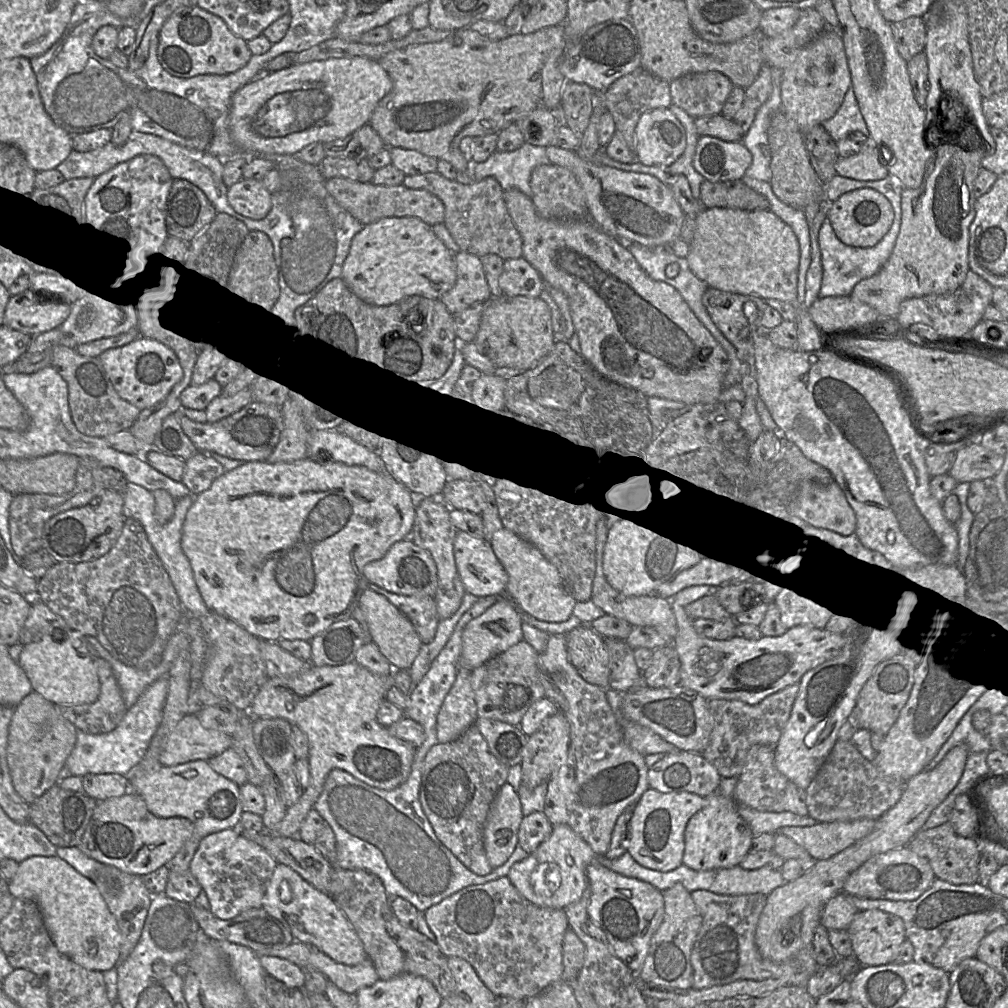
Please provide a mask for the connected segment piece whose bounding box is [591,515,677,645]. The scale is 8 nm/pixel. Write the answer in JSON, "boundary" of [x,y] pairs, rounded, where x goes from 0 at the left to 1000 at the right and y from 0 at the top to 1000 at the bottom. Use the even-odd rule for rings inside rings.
{"boundary":[[[603,511],[592,524],[590,535],[591,564],[587,578],[587,597],[596,603],[601,609],[622,616],[626,621],[646,621],[661,635],[661,640],[667,640],[672,629],[672,617],[666,603],[666,595],[658,593],[651,588],[636,591],[622,591],[609,584],[601,575],[598,567],[598,552],[600,540],[603,534]]]}

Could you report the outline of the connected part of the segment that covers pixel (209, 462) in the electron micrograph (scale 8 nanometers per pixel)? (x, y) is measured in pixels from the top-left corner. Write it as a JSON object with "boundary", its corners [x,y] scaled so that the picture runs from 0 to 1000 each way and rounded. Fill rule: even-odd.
{"boundary":[[[196,447],[184,457],[181,478],[195,492],[206,485],[212,476],[224,468],[222,463],[206,449]]]}

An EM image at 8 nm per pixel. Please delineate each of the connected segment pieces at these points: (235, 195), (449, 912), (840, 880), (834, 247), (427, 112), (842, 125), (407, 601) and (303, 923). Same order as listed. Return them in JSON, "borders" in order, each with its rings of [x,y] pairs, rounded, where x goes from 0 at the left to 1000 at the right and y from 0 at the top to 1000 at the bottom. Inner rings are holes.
{"borders":[[[[239,178],[226,187],[226,201],[237,213],[259,218],[270,205],[270,192],[259,180]]],[[[504,869],[482,875],[480,877],[466,878],[456,884],[441,891],[437,896],[428,899],[421,906],[423,914],[433,930],[439,946],[443,949],[456,949],[464,953],[472,962],[478,974],[483,980],[494,988],[507,989],[518,993],[523,993],[527,989],[535,986],[545,977],[555,972],[559,972],[559,931],[564,921],[563,911],[560,902],[550,902],[537,900],[527,896],[519,890],[511,879],[507,876]]],[[[957,738],[944,742],[927,763],[915,765],[898,777],[896,788],[891,796],[869,813],[864,826],[830,848],[819,853],[812,853],[802,866],[765,885],[761,889],[760,898],[754,907],[749,924],[749,937],[755,947],[767,954],[777,954],[787,949],[795,941],[805,938],[810,923],[814,917],[815,905],[820,895],[836,885],[840,871],[864,850],[902,837],[926,804],[935,797],[951,776],[961,747]]],[[[829,173],[817,185],[817,196],[826,201],[834,193],[854,187],[866,188],[881,197],[887,209],[886,221],[879,233],[869,243],[863,246],[850,246],[840,244],[832,239],[821,216],[818,217],[813,228],[812,235],[816,267],[813,296],[843,294],[847,284],[854,278],[871,271],[885,252],[894,223],[894,191],[896,184],[890,176],[885,174],[871,180],[851,180]]],[[[559,24],[538,28],[526,34],[507,33],[505,36],[497,40],[487,40],[463,27],[450,31],[449,34],[436,42],[407,45],[402,48],[386,52],[379,56],[375,62],[389,78],[390,87],[380,98],[375,101],[365,122],[373,129],[383,146],[397,146],[412,149],[418,153],[431,156],[434,159],[438,158],[445,161],[449,164],[453,171],[465,171],[466,160],[463,160],[455,149],[457,138],[460,136],[470,137],[484,133],[494,133],[498,128],[508,122],[512,122],[514,118],[537,104],[537,68],[539,63],[546,51],[557,45],[559,40]]],[[[845,85],[840,89],[830,111],[824,117],[816,120],[814,124],[828,141],[840,137],[846,130],[853,130],[860,137],[863,136]]],[[[367,578],[367,584],[383,592],[409,618],[419,639],[426,639],[432,632],[437,613],[430,592],[425,590],[397,590]]],[[[283,857],[274,858],[265,876],[259,900],[281,915],[293,934],[309,937],[336,955],[352,958],[365,950],[358,932],[334,896]]]]}

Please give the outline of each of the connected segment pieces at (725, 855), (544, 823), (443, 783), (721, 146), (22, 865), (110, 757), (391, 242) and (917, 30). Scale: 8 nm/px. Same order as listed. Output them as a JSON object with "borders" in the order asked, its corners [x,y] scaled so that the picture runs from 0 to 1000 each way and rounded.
{"borders":[[[[714,786],[700,792],[700,799],[681,818],[677,857],[690,864],[733,859],[744,844],[746,824],[731,806],[731,797],[727,792],[719,791]]],[[[529,806],[517,814],[514,838],[524,847],[530,845],[548,826],[549,818],[540,806]]],[[[469,718],[453,733],[433,737],[424,746],[417,779],[417,796],[434,831],[468,865],[480,869],[490,861],[480,841],[479,824],[487,798],[497,780],[503,776],[504,760],[496,756],[485,744],[475,723]]],[[[706,135],[693,136],[688,164],[699,179],[735,179],[746,162],[746,153],[735,140],[717,140]]],[[[32,849],[24,854],[19,856],[18,863],[15,869],[9,874],[8,877],[9,885],[15,891],[28,891],[33,893],[39,900],[44,917],[46,919],[49,928],[54,935],[55,938],[58,940],[60,944],[63,947],[67,948],[74,955],[80,957],[81,959],[88,962],[96,962],[96,963],[105,963],[112,959],[115,959],[119,955],[119,937],[120,937],[120,926],[118,923],[117,915],[114,909],[108,903],[102,889],[100,888],[95,877],[85,869],[79,867],[76,863],[74,863],[68,856],[66,856],[62,851],[55,849]]],[[[167,671],[150,678],[136,696],[126,703],[118,719],[102,728],[87,728],[76,723],[73,743],[64,760],[71,769],[82,771],[85,768],[117,767],[128,769],[142,753],[146,742],[156,725],[167,689]]],[[[413,215],[379,216],[360,224],[350,235],[339,263],[338,277],[351,293],[370,304],[392,302],[405,294],[437,297],[452,279],[450,251],[432,233],[427,223]]],[[[903,17],[893,22],[883,23],[892,54],[902,61],[917,51],[919,43],[919,23],[914,17]]]]}

